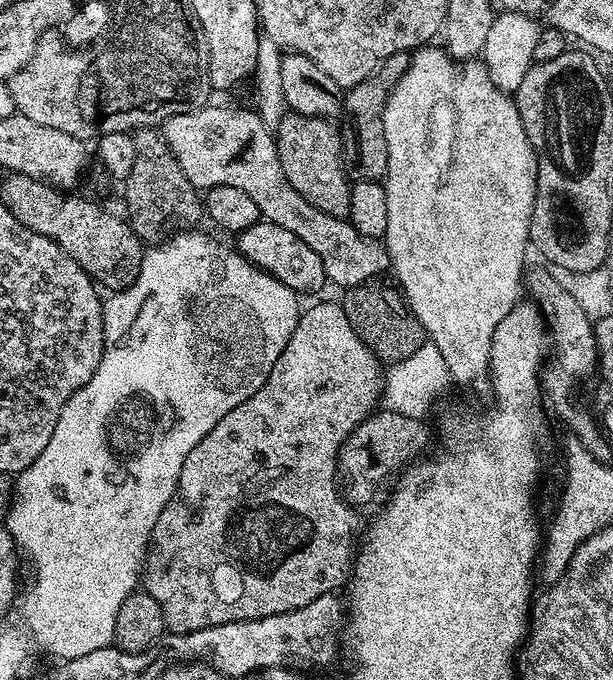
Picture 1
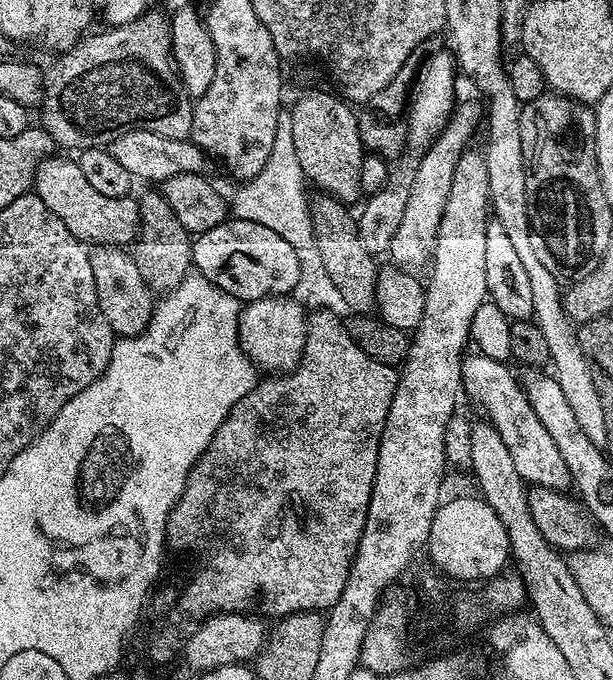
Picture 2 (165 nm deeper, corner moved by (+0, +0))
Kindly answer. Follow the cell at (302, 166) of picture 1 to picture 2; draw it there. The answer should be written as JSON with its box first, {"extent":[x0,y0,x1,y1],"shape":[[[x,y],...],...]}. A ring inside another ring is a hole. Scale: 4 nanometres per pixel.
{"extent":[311,194,378,314],"shape":[[[320,194],[311,201],[313,230],[318,240],[318,250],[325,264],[326,274],[346,298],[353,314],[368,314],[377,307],[376,277],[378,275],[377,257],[366,250],[360,237],[360,226],[354,212],[345,201],[331,195]]]}

